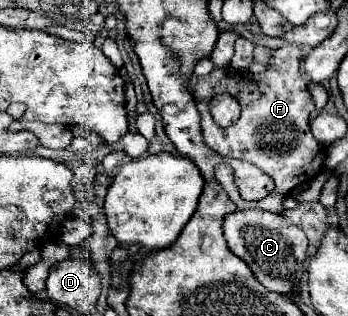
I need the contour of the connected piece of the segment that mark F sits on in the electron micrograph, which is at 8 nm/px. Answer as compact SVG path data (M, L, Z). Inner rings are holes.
M286 44L272 54L268 70L262 76L254 76L246 70L212 70L206 76L198 78L194 88L196 108L202 116L202 136L204 144L218 152L220 156L240 158L256 164L264 174L274 180L274 190L262 200L248 201L241 198L234 184L232 168L228 164L219 164L215 169L215 177L227 192L229 198L238 208L262 208L274 214L284 212L284 198L300 184L310 182L324 166L326 152L312 138L308 126L308 114L312 112L314 100L306 88L306 80L300 74L300 48L294 44ZM218 94L232 94L240 108L240 120L230 128L220 128L210 116L210 102Z

